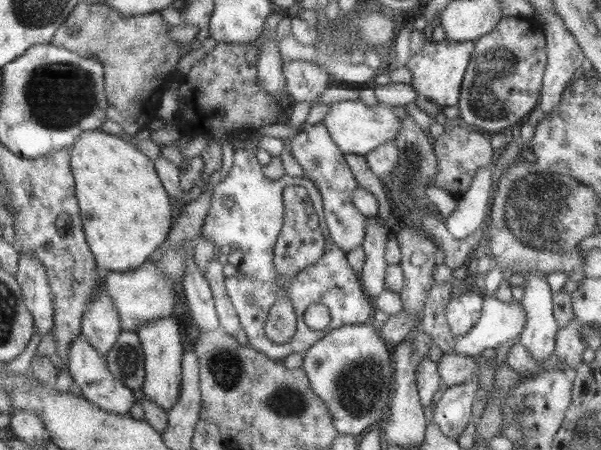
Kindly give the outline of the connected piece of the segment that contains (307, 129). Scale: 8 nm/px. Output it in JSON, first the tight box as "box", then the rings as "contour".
{"box":[290,124,366,254],"contour":[[[320,124],[304,126],[301,132],[290,140],[293,163],[299,165],[304,176],[306,175],[306,178],[317,186],[323,203],[323,214],[329,237],[344,254],[348,254],[364,241],[366,217],[354,207],[351,201],[352,190],[356,189],[358,185],[344,161],[343,152],[334,145],[330,133],[326,131],[324,125]]]}

